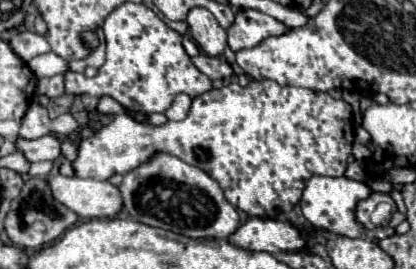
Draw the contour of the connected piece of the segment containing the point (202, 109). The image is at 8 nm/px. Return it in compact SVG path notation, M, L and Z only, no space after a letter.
M253 80L249 86L241 88L237 82L223 86L221 90L211 90L197 96L191 104L189 116L181 122L165 122L163 126L149 126L147 122L135 122L131 116L115 116L109 126L103 126L95 136L83 140L79 156L73 162L77 176L109 180L113 174L127 174L129 170L149 162L157 152L169 152L187 164L205 170L225 192L229 204L249 216L277 218L283 212L291 212L301 198L307 180L315 174L321 176L343 176L347 168L347 158L353 146L353 126L351 126L351 106L343 100L335 100L325 92L311 92L307 88L279 86L273 80Z

